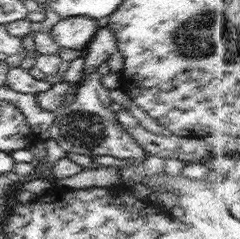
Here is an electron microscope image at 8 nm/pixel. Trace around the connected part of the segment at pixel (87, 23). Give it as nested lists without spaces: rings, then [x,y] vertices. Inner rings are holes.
[[[86,16],[67,17],[54,26],[52,39],[61,48],[86,51],[96,32],[98,32],[96,19]]]

